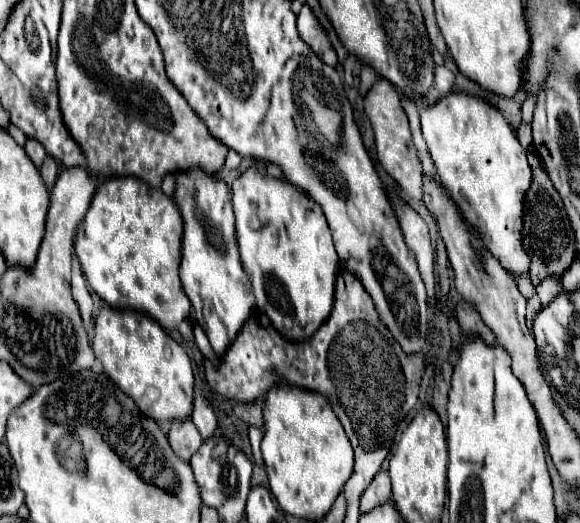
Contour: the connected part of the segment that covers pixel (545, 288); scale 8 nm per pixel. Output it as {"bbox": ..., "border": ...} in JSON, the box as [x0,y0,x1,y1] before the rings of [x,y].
{"bbox":[538,277,562,305],"border":[[[554,277],[552,279],[546,279],[544,283],[540,283],[538,287],[538,293],[540,293],[540,299],[542,299],[542,305],[548,305],[560,291],[562,291],[562,287],[560,287],[560,281],[556,281]]]}

